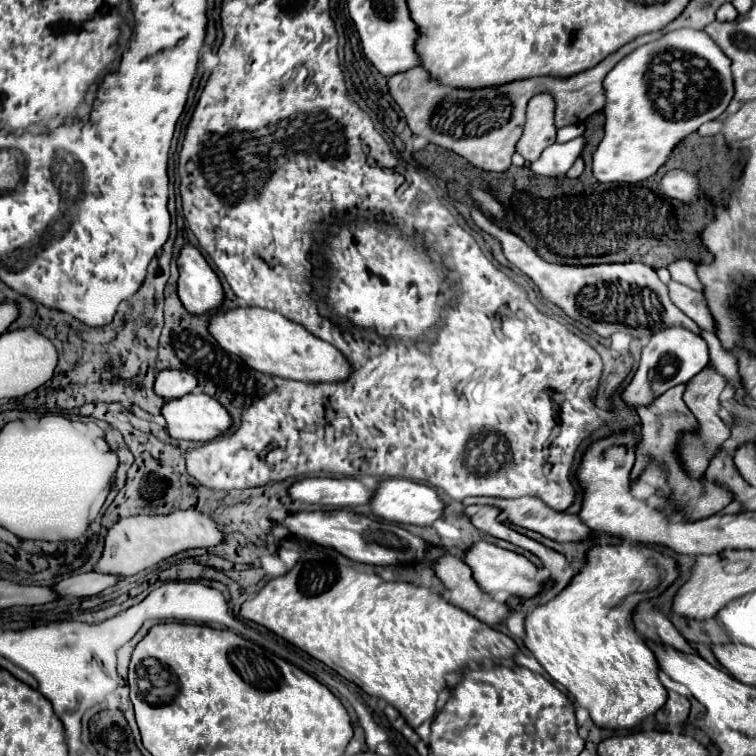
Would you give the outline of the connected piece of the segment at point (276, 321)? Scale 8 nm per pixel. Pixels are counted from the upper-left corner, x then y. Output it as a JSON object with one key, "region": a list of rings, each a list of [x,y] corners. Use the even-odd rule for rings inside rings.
{"region":[[[235,308],[219,312],[209,322],[209,332],[227,352],[239,356],[253,370],[285,380],[299,380],[307,384],[345,382],[353,374],[353,366],[341,350],[325,340],[313,336],[301,324],[287,320],[281,314],[261,308]]]}

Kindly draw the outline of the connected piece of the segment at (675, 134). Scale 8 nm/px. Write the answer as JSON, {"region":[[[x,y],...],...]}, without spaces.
{"region":[[[675,30],[663,34],[659,40],[649,42],[621,60],[603,80],[607,104],[605,114],[605,136],[593,154],[593,174],[599,182],[619,182],[619,184],[637,184],[651,178],[669,158],[673,148],[697,132],[701,124],[719,118],[729,100],[733,98],[733,80],[731,80],[731,60],[725,52],[701,30]]]}

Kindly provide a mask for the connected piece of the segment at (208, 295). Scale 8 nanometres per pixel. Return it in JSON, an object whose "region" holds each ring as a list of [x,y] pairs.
{"region":[[[191,244],[183,246],[177,258],[177,266],[179,266],[179,298],[189,314],[203,316],[207,312],[217,310],[223,304],[225,300],[223,286],[195,246]]]}

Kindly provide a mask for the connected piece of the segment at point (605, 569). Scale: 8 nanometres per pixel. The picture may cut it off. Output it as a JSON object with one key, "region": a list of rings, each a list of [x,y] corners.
{"region":[[[621,542],[621,544],[617,544],[617,546],[613,546],[613,544],[597,544],[597,546],[593,546],[593,548],[589,550],[589,554],[587,554],[587,564],[585,564],[585,566],[581,568],[581,572],[573,578],[573,582],[571,582],[555,600],[551,600],[551,602],[547,602],[547,604],[535,608],[533,614],[529,614],[529,616],[525,618],[525,630],[527,630],[525,646],[531,650],[531,654],[537,658],[537,662],[547,670],[547,674],[549,674],[557,684],[561,684],[561,686],[575,698],[575,702],[577,702],[579,706],[583,706],[583,708],[589,710],[593,722],[595,722],[599,728],[611,728],[611,730],[633,728],[633,726],[637,726],[639,722],[643,722],[647,716],[651,716],[651,714],[655,714],[657,710],[661,710],[663,704],[667,702],[667,690],[665,690],[665,686],[663,686],[661,680],[659,680],[657,660],[655,660],[653,652],[649,650],[649,646],[645,644],[643,636],[639,636],[639,634],[631,628],[629,616],[631,616],[631,612],[633,612],[633,606],[637,606],[641,600],[647,600],[647,598],[657,596],[657,594],[659,594],[665,586],[669,586],[675,578],[677,578],[677,566],[675,566],[675,562],[673,562],[671,558],[659,554],[659,550],[657,550],[655,546],[643,546],[643,544],[631,544],[631,542]]]}

